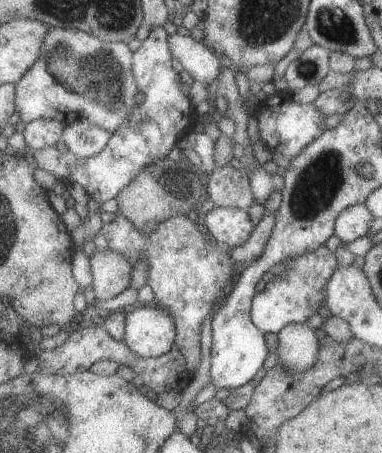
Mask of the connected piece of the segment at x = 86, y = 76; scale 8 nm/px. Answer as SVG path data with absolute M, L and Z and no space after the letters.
M51 29L35 65L23 75L16 87L16 109L21 125L37 119L51 119L63 124L80 118L97 123L112 135L127 124L137 105L139 85L134 75L134 53L123 42L107 43L71 29Z

